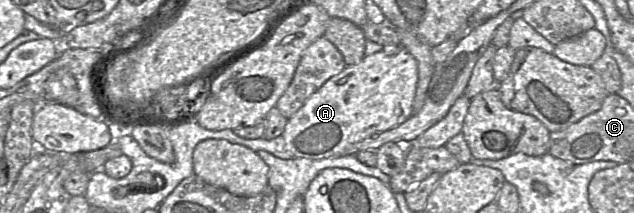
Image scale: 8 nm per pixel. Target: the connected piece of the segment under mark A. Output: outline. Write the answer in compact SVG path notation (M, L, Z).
M401 45L383 46L381 51L364 56L359 63L346 66L340 73L329 78L287 120L282 134L286 149L298 158L323 159L345 155L345 150L352 144L409 119L413 114L417 83L418 64L410 52Z

